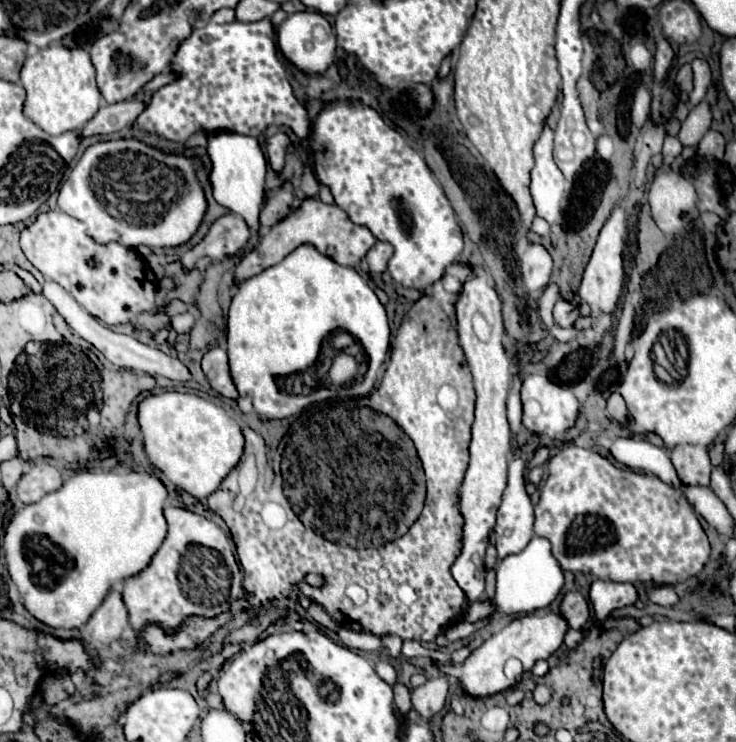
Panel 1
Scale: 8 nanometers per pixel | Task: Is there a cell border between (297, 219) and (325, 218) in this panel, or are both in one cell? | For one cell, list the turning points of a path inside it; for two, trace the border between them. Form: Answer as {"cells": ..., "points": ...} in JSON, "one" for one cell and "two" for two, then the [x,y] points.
{"cells":"one","points":[[311,218]]}

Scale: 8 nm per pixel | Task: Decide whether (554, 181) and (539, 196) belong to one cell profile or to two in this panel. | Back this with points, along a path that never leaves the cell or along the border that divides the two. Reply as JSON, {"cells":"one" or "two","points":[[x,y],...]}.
{"cells":"one","points":[[547,189]]}

